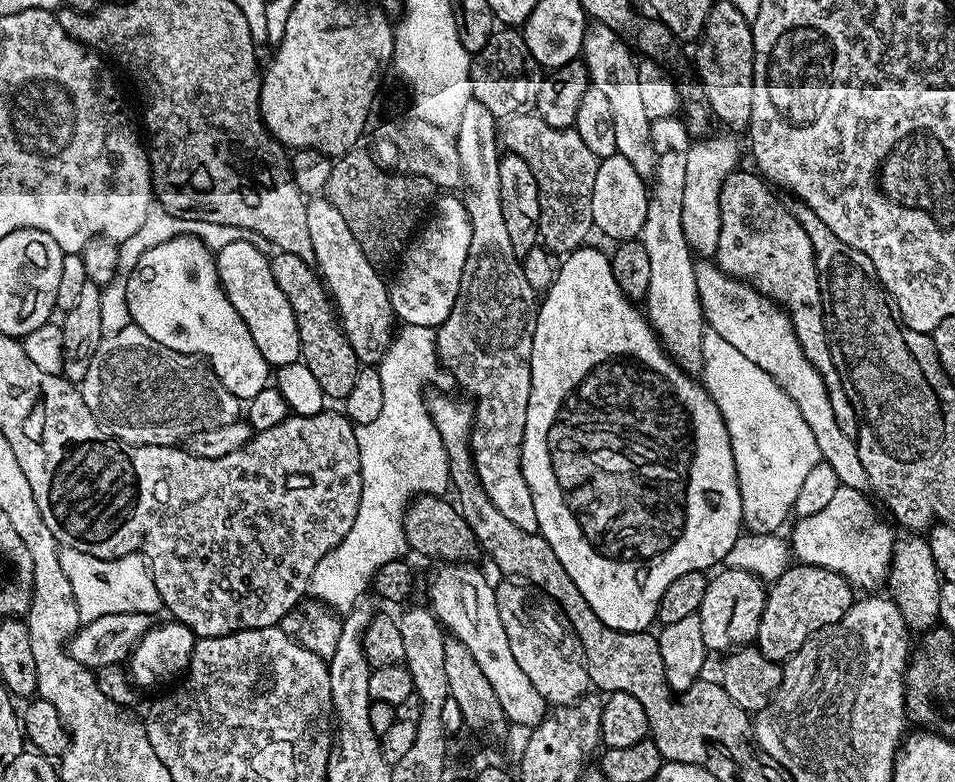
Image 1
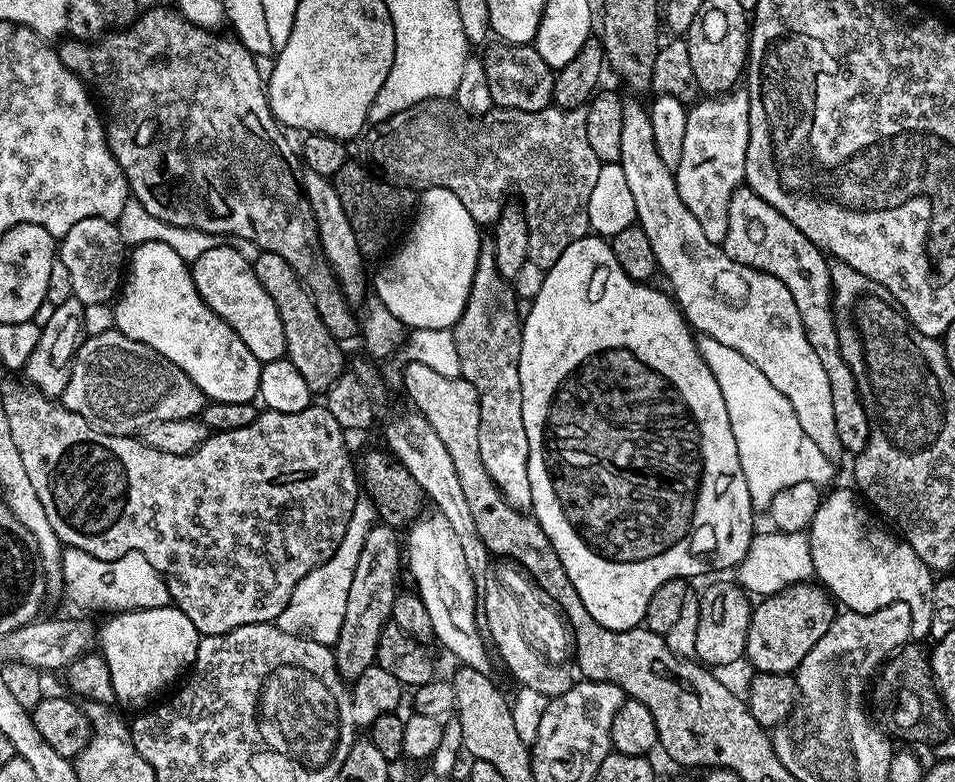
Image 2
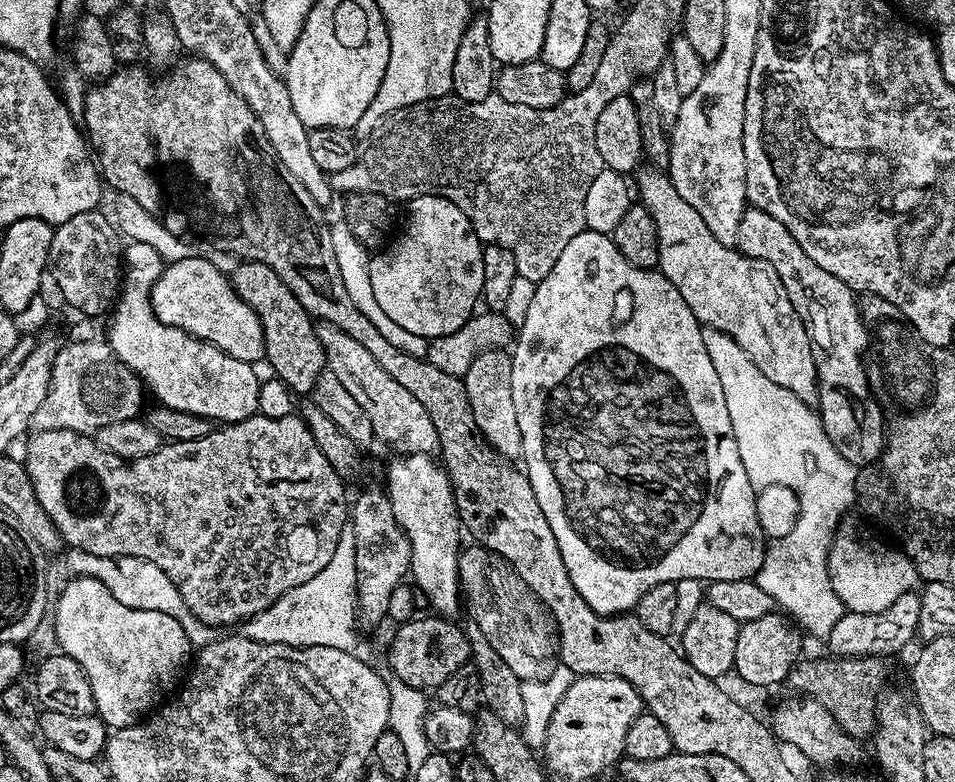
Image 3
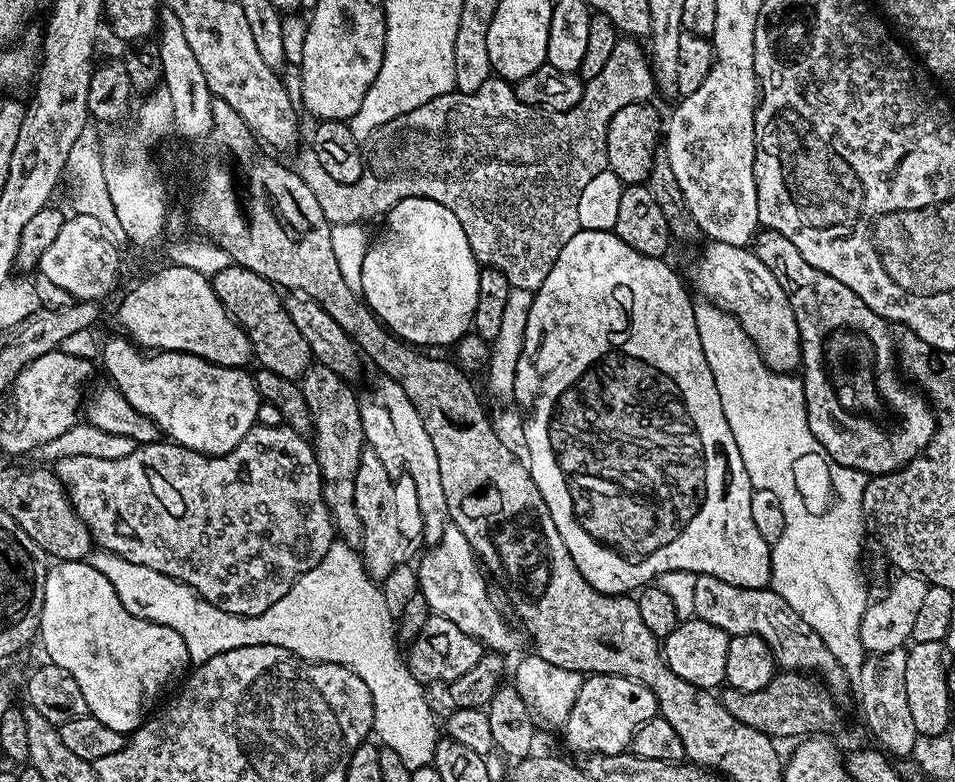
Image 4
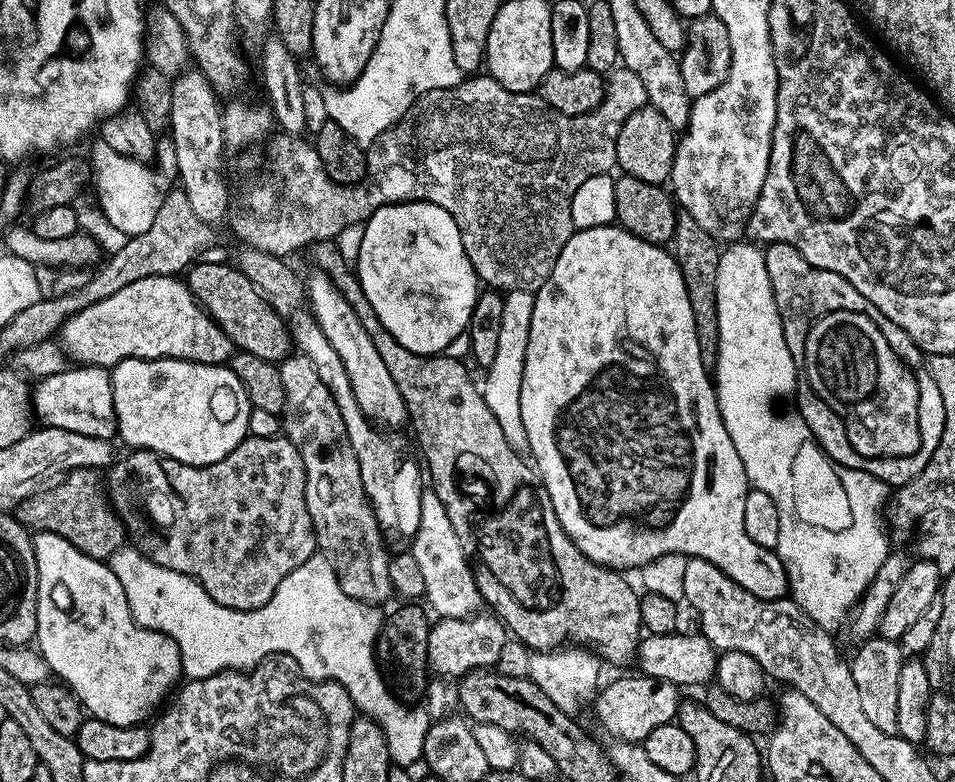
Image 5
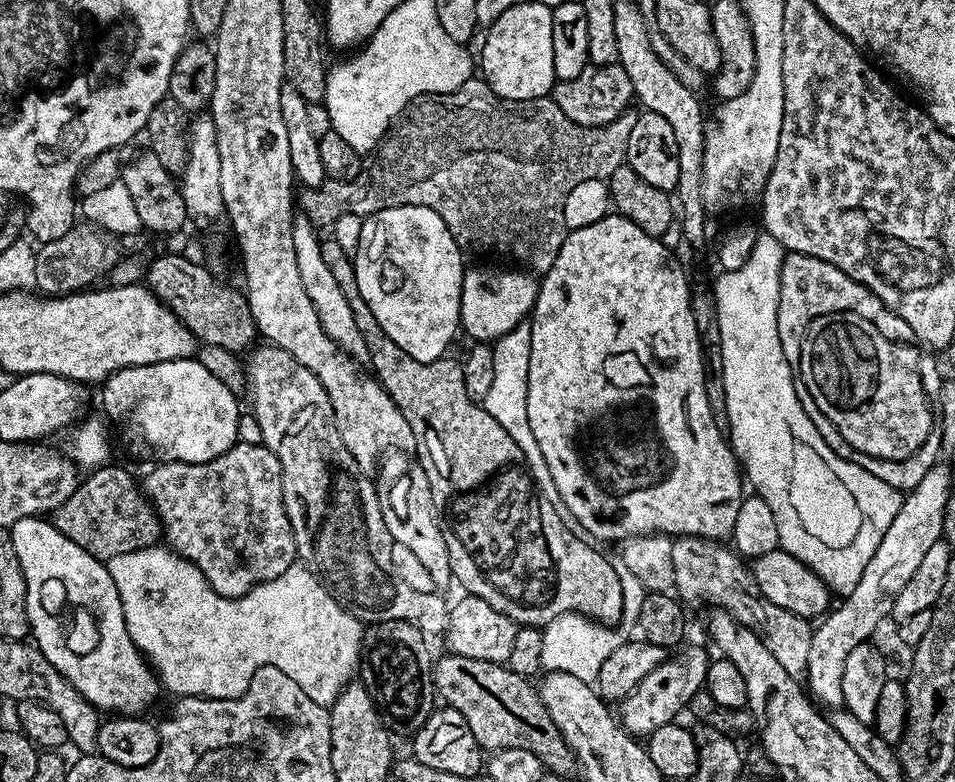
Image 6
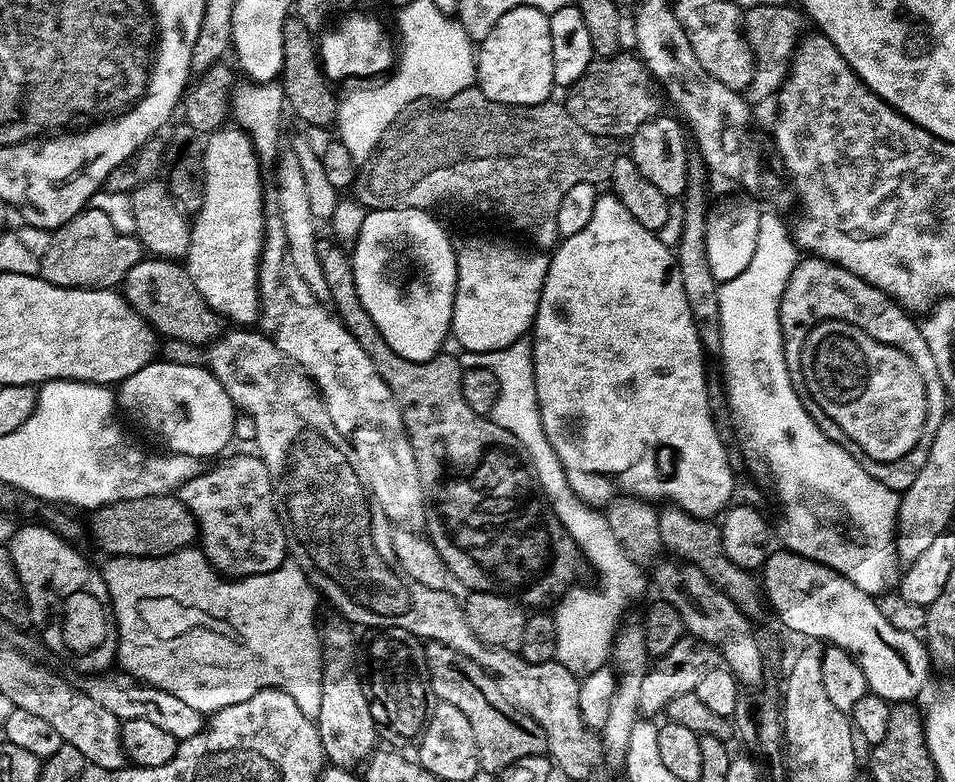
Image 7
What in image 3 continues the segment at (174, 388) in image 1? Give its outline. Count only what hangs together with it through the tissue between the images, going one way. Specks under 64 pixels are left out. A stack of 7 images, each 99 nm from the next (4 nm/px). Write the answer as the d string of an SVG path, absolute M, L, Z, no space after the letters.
M103 339L68 342L61 347L52 367L50 390L46 402L38 406L31 427L42 430L74 430L95 434L100 427L126 422L141 415L146 388L136 373L131 372Z

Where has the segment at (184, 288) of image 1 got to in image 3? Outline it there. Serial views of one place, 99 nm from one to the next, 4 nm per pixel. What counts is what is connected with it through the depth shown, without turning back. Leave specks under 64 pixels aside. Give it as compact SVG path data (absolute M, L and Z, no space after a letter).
M137 240L123 249L122 287L110 312L112 325L108 328L106 343L165 408L184 410L186 414L198 414L224 424L237 424L239 420L257 415L262 380L256 377L252 369L255 367L249 361L230 358L230 354L218 350L218 346L164 323L154 314L152 290L166 267L160 256L161 249Z

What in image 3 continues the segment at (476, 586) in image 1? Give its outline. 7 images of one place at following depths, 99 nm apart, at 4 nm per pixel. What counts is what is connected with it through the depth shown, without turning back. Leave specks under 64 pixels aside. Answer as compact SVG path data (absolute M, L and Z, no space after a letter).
M400 454L388 468L386 495L392 502L394 518L408 536L412 551L410 576L419 591L426 594L431 611L445 618L456 618L462 604L459 558L462 551L462 525L456 510L456 496L448 474L426 454Z

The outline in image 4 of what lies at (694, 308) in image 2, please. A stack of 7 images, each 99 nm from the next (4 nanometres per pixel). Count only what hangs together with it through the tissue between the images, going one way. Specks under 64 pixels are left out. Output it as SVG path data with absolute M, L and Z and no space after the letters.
M717 240L704 245L706 245L704 256L698 257L688 268L689 277L687 276L687 279L690 284L690 279L692 279L693 285L691 284L691 287L694 292L694 287L696 287L697 292L695 292L695 295L703 298L709 304L717 304L723 312L729 312L739 322L742 330L746 330L746 334L754 342L756 352L764 360L764 365L767 368L772 369L773 372L795 373L801 367L800 331L798 330L796 315L788 301L786 290L782 290L778 278L774 278L774 274L770 274L766 262L759 260L751 247L739 248Z

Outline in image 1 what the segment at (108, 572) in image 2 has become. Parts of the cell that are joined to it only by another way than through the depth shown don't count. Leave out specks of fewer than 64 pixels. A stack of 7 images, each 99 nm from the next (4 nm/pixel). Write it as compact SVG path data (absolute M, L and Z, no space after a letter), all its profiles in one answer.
M78 552L72 559L76 560L62 559L62 570L66 570L66 578L70 578L81 621L102 618L102 614L141 612L152 616L156 611L161 611L158 586L154 586L154 578L143 555L133 554L119 556L117 560L103 560L85 552Z

